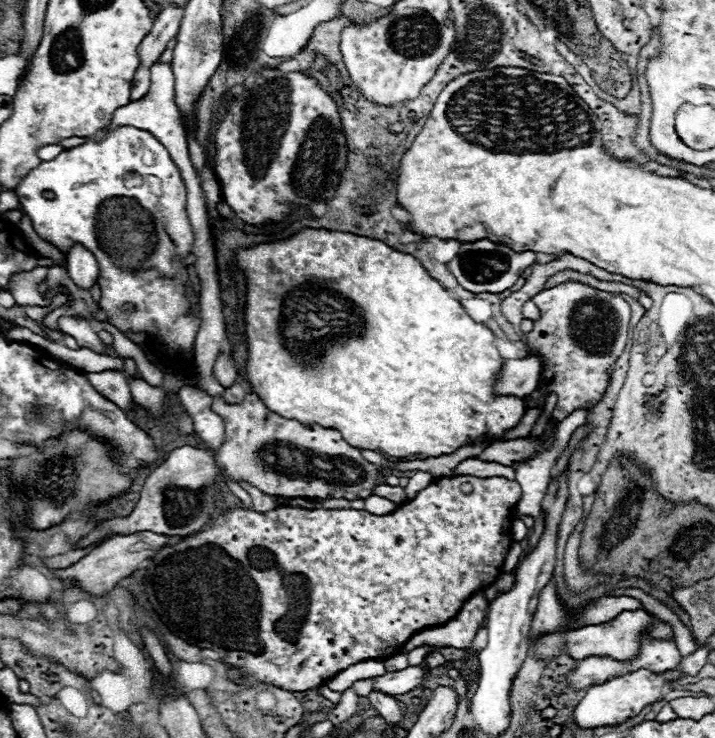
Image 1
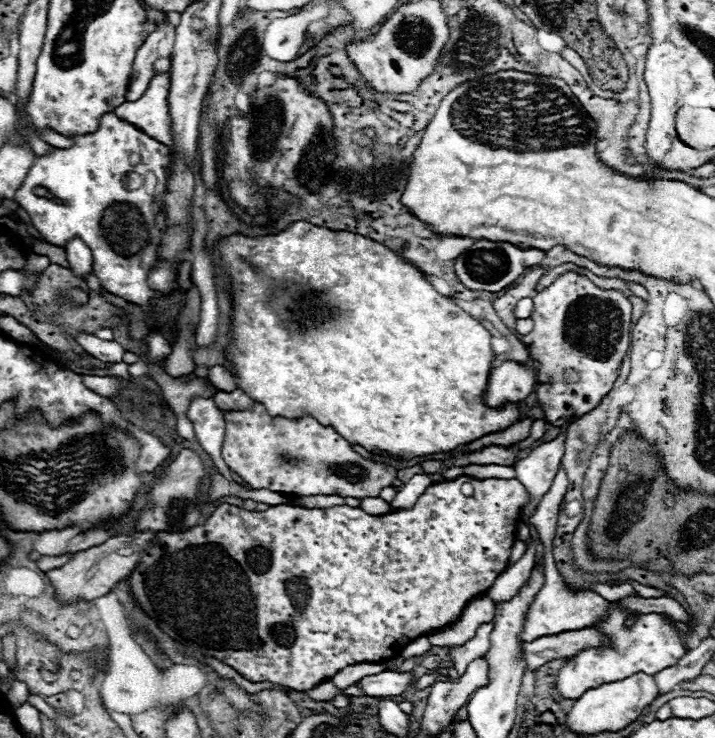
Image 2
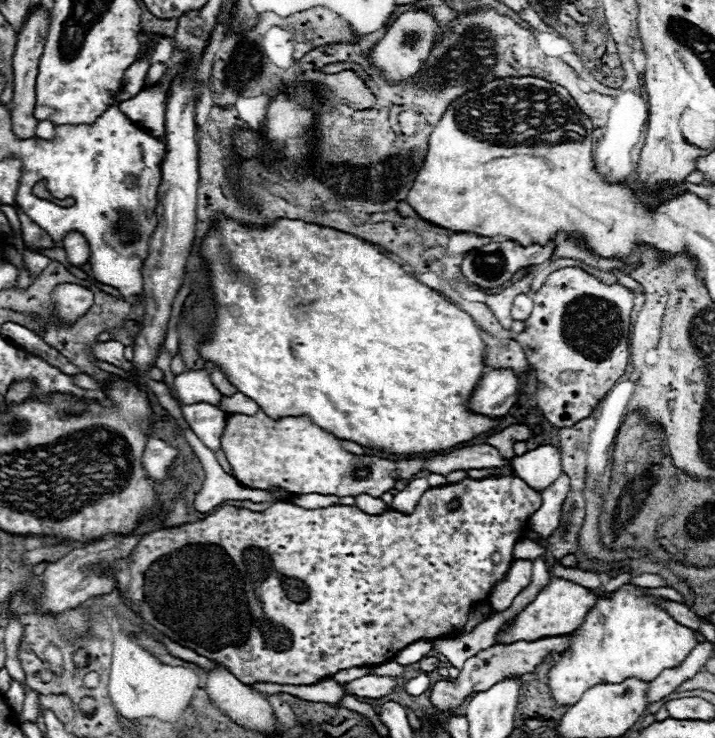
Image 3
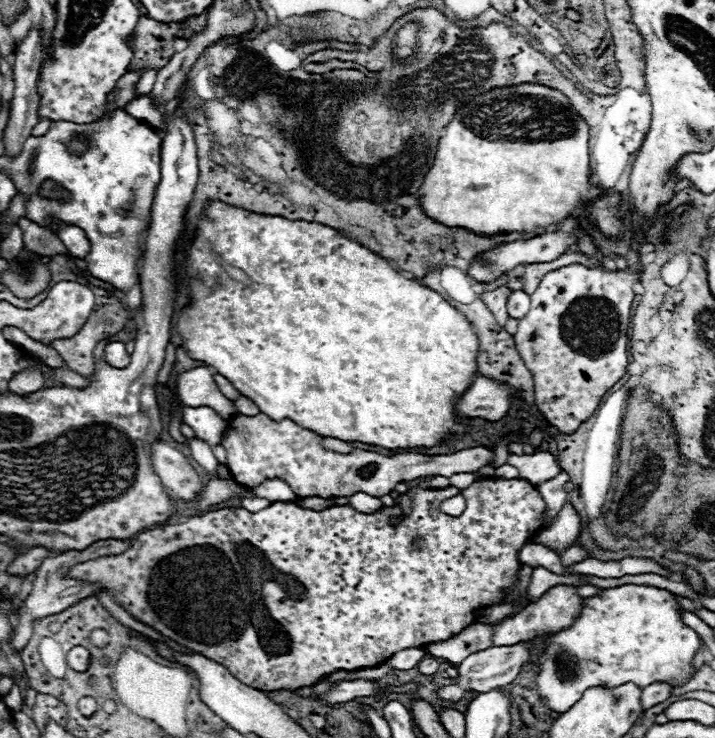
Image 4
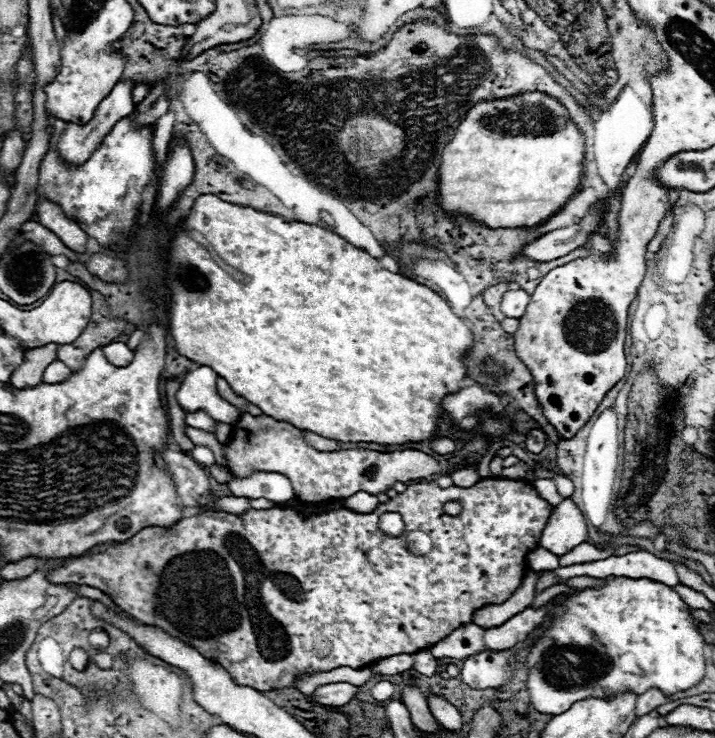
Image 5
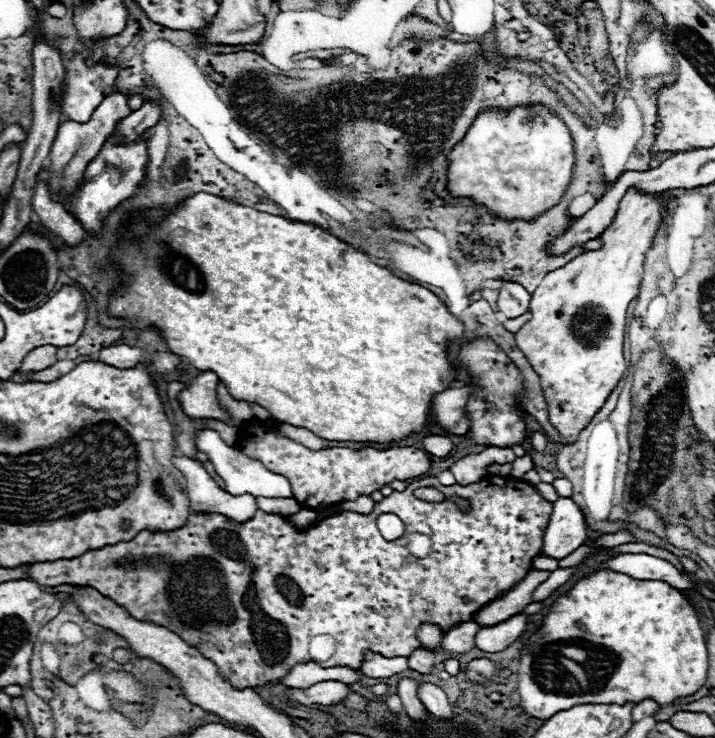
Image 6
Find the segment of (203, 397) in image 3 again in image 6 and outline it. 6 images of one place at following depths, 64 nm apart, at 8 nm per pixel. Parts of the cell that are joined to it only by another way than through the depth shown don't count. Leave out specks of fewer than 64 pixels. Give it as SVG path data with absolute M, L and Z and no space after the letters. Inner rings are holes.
M200 372L200 376L194 378L194 382L180 392L180 402L186 414L190 416L202 416L202 418L216 418L216 420L228 420L226 412L218 408L216 402L216 388L218 378L212 372Z

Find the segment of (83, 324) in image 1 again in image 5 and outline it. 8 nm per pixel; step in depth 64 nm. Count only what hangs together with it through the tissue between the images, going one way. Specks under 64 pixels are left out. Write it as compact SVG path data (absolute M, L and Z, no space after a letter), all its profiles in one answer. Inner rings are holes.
M112 342L102 348L106 360L114 366L128 366L134 360L134 350L130 350L124 342Z

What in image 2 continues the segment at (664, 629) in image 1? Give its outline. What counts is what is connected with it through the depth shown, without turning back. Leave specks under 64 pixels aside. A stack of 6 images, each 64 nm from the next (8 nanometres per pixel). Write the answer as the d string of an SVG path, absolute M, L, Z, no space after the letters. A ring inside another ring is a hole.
M592 628L542 636L534 642L522 642L522 658L528 670L536 670L554 658L572 658L584 646L600 646L602 640L604 636Z

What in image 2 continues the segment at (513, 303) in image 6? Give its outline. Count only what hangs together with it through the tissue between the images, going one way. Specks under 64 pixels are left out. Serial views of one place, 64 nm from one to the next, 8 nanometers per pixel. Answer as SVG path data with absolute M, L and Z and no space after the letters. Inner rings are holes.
M522 298L522 300L518 300L518 304L514 308L514 314L516 314L516 318L530 318L532 310L534 310L532 298Z

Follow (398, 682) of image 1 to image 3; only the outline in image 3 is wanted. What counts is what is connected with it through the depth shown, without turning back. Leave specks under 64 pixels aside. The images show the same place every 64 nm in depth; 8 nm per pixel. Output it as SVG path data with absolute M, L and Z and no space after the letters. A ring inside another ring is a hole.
M362 676L358 680L352 680L344 684L348 696L360 696L360 698L380 698L394 690L396 682L392 676Z

